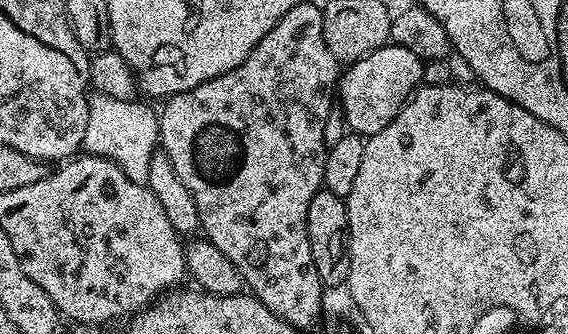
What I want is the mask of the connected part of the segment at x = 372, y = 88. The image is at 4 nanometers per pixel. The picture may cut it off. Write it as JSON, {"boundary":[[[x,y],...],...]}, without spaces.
{"boundary":[[[388,44],[369,56],[350,63],[342,71],[337,87],[337,102],[352,134],[370,136],[381,132],[401,112],[401,108],[422,83],[424,61],[409,48]]]}

